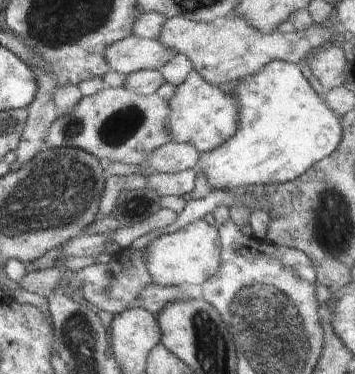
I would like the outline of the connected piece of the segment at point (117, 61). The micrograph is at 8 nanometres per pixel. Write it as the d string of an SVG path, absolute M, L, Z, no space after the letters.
M131 36L111 43L103 53L111 71L128 75L151 69L160 71L177 53L164 47L157 39Z

